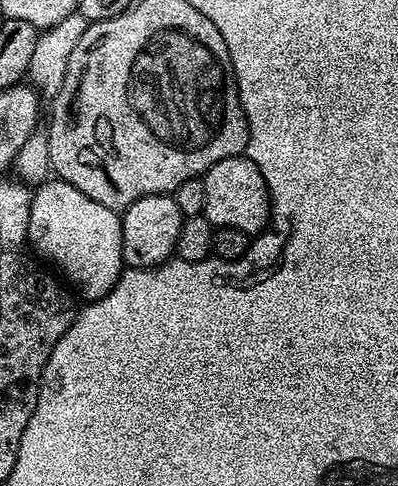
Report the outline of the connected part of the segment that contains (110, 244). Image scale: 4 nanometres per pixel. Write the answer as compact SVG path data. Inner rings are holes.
M50 177L33 188L26 234L29 246L34 246L43 260L51 259L78 286L83 300L104 298L123 273L119 212L92 201L92 197L84 197L80 189L62 179Z

